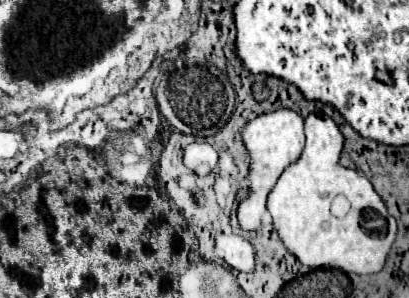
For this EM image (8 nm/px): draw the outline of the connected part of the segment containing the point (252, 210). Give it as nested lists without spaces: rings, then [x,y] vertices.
[[[277,108],[273,112],[261,114],[255,120],[251,120],[243,130],[243,140],[249,152],[249,188],[251,194],[239,204],[237,216],[239,224],[245,230],[257,230],[261,224],[261,216],[265,212],[265,202],[269,190],[275,186],[281,172],[299,158],[303,146],[305,146],[305,134],[303,134],[303,118],[291,110],[291,108]]]

